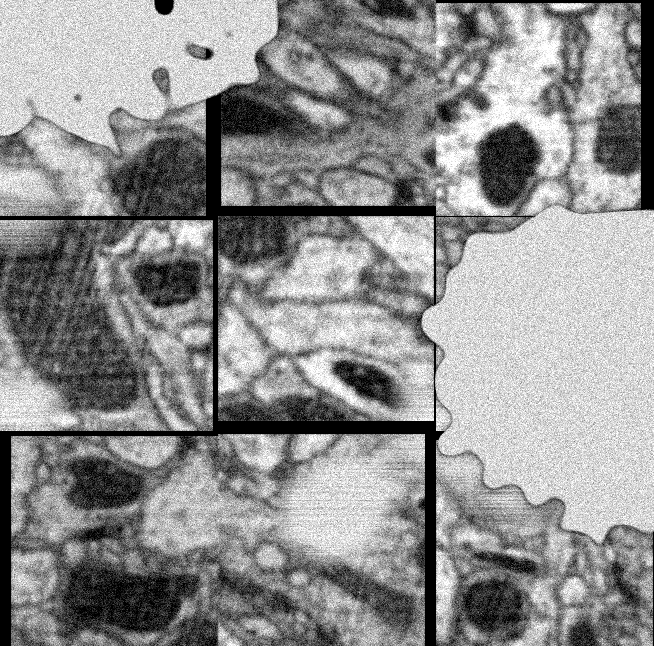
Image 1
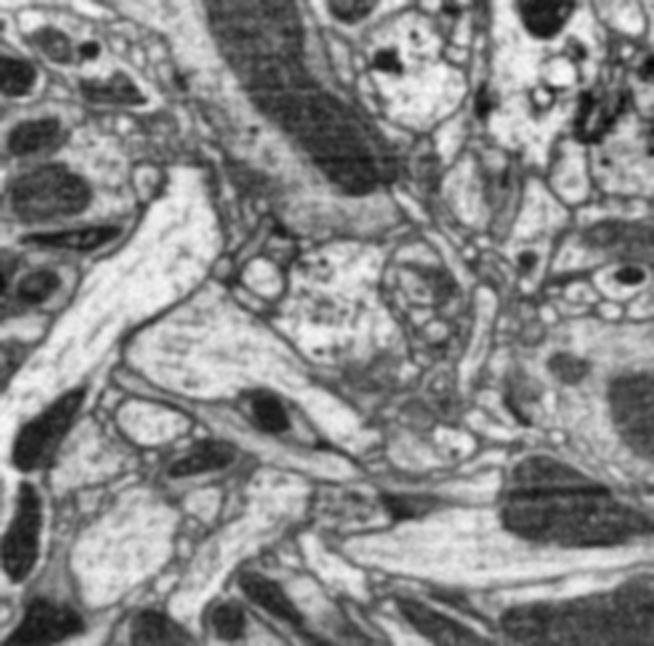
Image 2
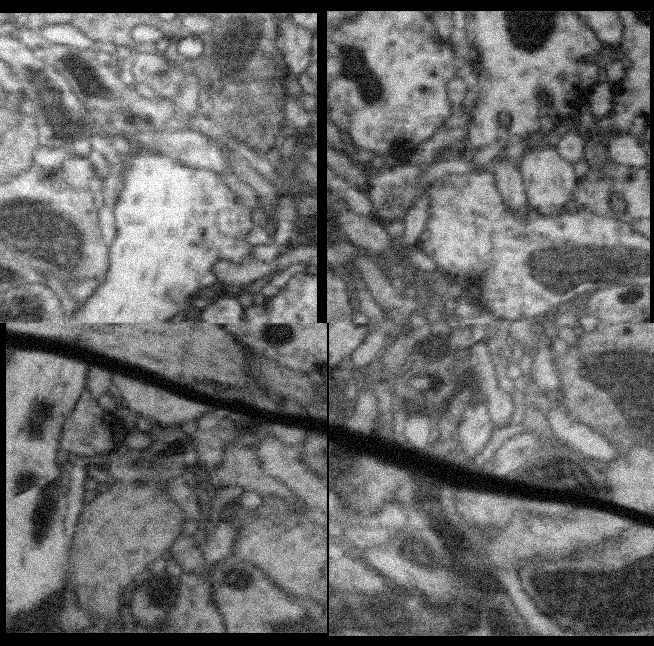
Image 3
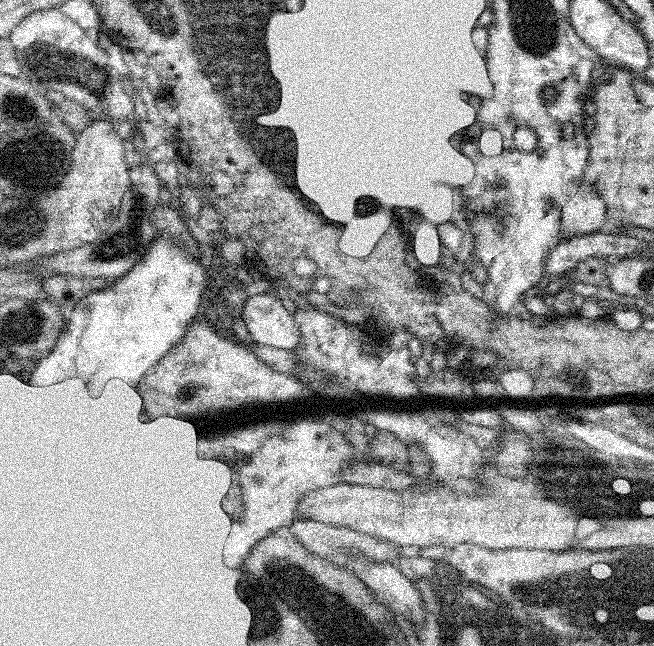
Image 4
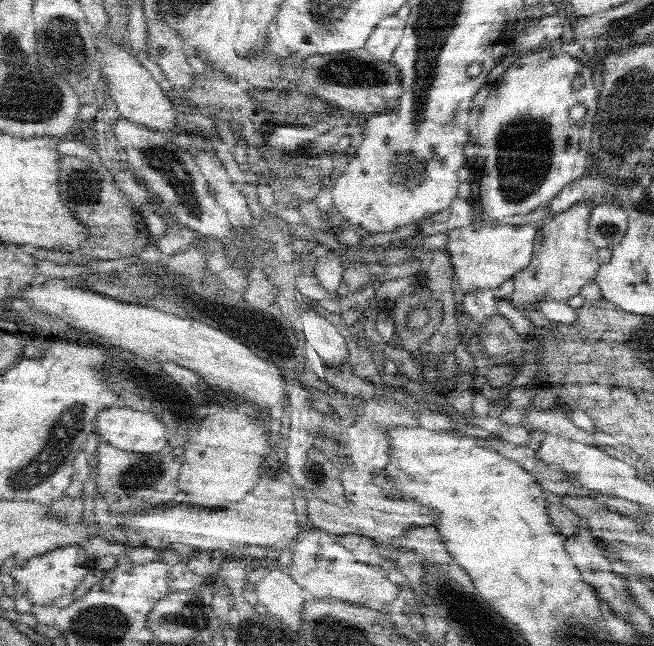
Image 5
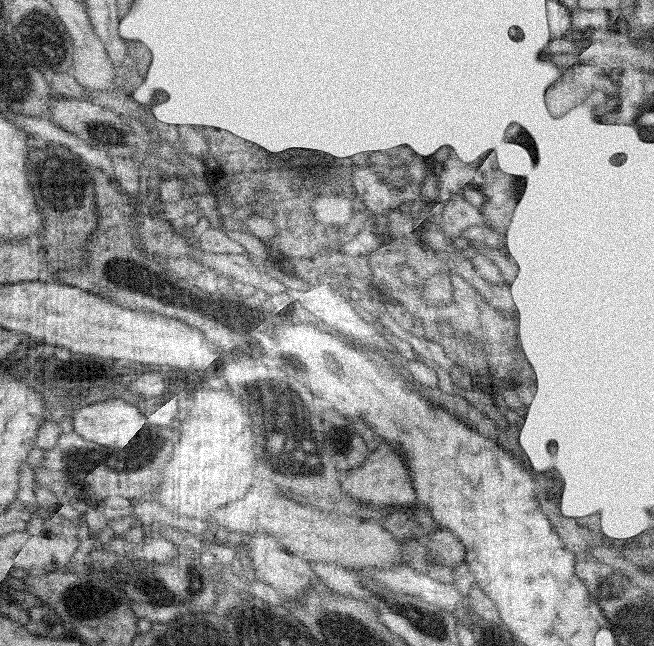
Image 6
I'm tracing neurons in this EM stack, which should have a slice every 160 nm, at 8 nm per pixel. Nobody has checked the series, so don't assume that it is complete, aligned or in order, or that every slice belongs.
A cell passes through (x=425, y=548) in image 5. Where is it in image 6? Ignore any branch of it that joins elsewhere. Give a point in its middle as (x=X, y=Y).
(x=446, y=549)

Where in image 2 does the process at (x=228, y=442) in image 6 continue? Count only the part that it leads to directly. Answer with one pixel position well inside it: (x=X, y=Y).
(x=134, y=542)

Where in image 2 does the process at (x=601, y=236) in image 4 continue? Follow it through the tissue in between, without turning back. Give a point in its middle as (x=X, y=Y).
(x=542, y=218)

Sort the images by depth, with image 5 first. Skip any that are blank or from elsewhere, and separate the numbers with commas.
5, 6, 1, 4, 2, 3

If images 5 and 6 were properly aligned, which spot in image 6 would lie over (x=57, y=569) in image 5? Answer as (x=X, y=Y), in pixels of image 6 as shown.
(x=59, y=540)

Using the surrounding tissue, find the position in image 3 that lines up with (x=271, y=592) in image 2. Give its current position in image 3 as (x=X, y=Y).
(x=294, y=554)

